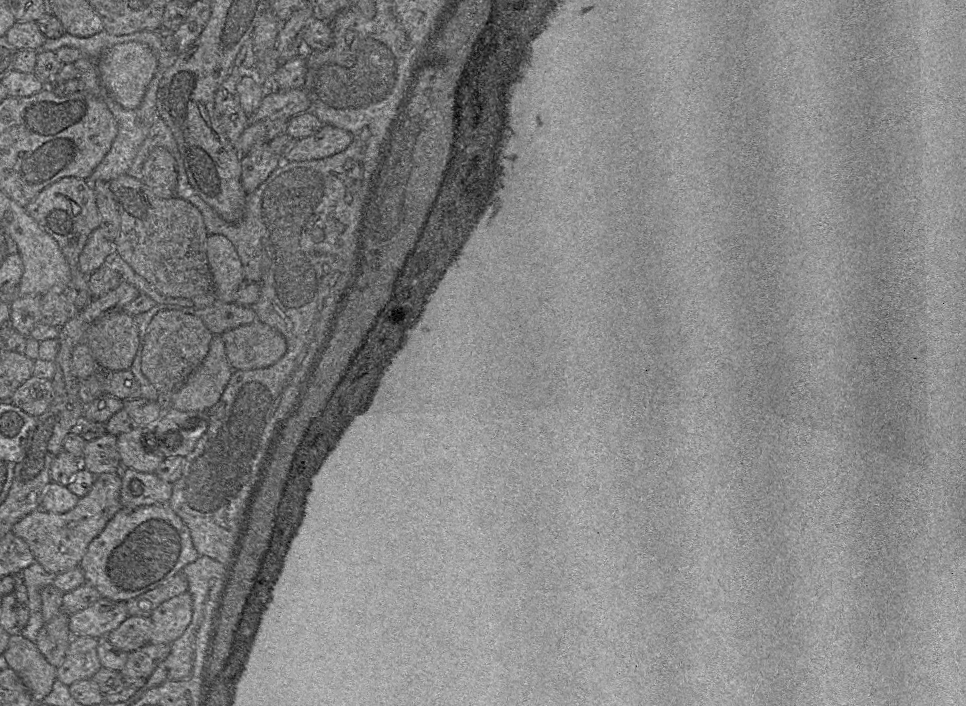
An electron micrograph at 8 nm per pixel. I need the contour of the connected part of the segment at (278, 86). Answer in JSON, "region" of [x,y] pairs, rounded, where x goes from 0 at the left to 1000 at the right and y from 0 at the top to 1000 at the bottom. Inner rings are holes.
{"region":[[[311,78],[290,92],[271,120],[275,130],[313,125],[317,101],[317,81]]]}

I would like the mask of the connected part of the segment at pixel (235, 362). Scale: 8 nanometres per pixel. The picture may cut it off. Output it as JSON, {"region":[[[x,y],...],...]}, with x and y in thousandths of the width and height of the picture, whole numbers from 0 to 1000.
{"region":[[[267,453],[232,470],[234,504],[242,524],[274,521],[296,499],[296,483],[285,466]]]}

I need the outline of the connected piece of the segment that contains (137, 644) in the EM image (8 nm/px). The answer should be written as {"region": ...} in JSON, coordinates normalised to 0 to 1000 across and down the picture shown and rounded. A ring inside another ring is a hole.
{"region":[[[134,873],[108,904],[122,919],[135,925],[153,912],[156,895],[155,874]]]}

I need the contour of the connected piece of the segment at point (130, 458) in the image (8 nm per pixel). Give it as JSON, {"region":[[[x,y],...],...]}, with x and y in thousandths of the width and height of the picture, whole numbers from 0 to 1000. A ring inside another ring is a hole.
{"region":[[[139,603],[135,610],[121,619],[125,666],[138,664],[147,670],[160,670],[164,660],[171,652],[165,636],[151,635],[147,626],[148,605]]]}

